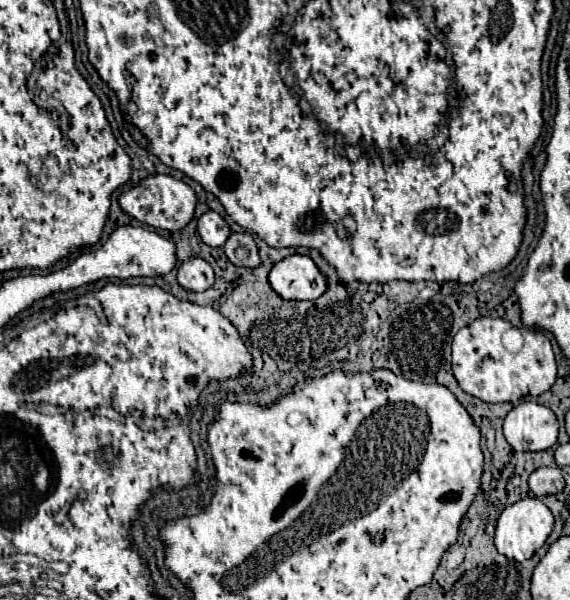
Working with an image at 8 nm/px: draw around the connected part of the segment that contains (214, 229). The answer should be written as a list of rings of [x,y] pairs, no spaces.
[[[206,211],[200,219],[198,219],[198,235],[202,237],[202,241],[210,247],[222,247],[224,241],[230,235],[230,229],[226,225],[226,221],[216,213],[216,211]]]

